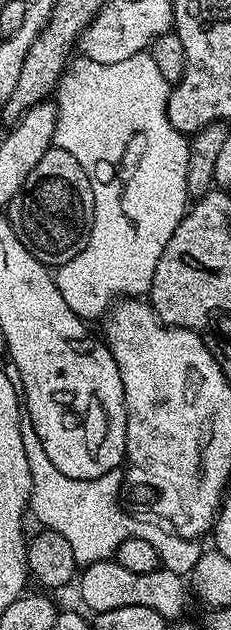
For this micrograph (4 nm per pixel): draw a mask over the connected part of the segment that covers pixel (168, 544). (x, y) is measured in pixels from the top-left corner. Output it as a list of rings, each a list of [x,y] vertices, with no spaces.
[[[27,439],[24,443],[24,455],[28,455],[28,471],[32,475],[32,487],[30,488],[29,512],[39,522],[39,526],[56,531],[68,539],[72,546],[72,555],[76,555],[76,563],[80,567],[94,564],[100,560],[108,560],[115,556],[120,543],[132,536],[135,531],[152,543],[152,547],[158,553],[161,568],[181,571],[189,575],[196,567],[196,559],[204,549],[201,544],[189,545],[166,537],[158,529],[149,528],[146,525],[135,524],[135,521],[127,520],[123,513],[119,513],[115,505],[115,490],[118,489],[118,476],[112,473],[97,481],[85,481],[84,479],[72,479],[60,471],[56,471],[56,463],[48,459],[44,447],[36,439]]]

